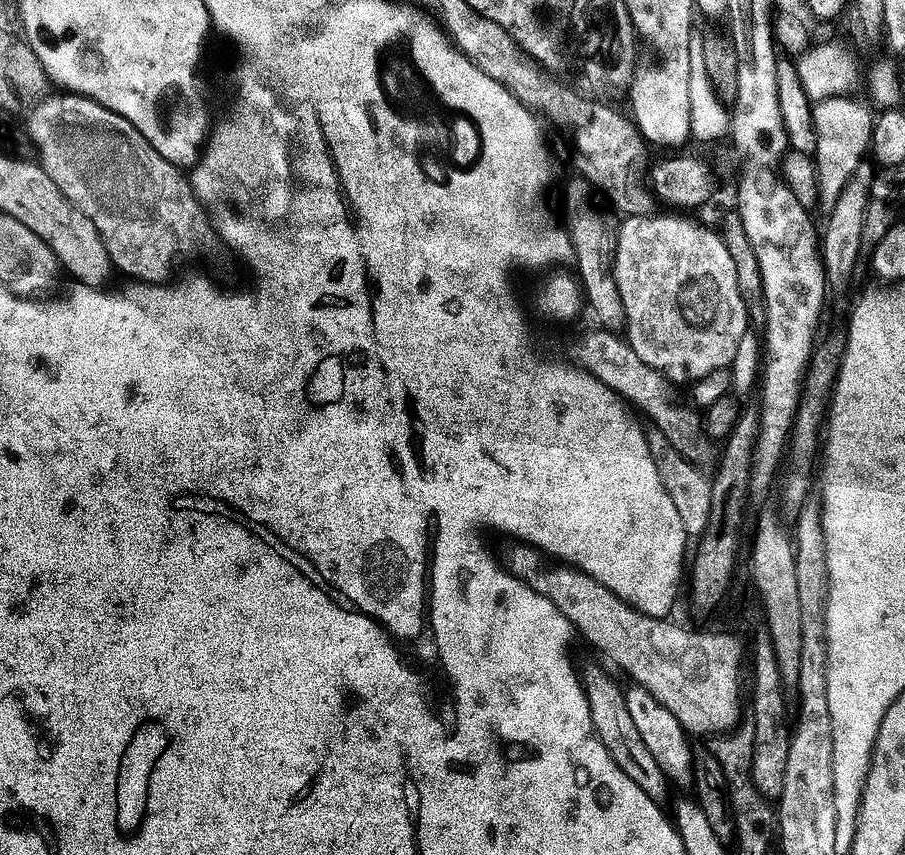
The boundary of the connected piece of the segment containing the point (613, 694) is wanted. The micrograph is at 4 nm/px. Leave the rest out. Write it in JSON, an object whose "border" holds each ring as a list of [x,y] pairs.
{"border":[[[594,664],[589,666],[588,674],[583,673],[581,675],[581,683],[584,685],[584,692],[587,694],[588,705],[591,710],[593,732],[606,746],[607,752],[614,758],[619,769],[651,800],[659,804],[663,803],[663,799],[668,794],[668,788],[670,789],[667,776],[658,766],[654,754],[651,754],[650,750],[647,749],[642,734],[634,725],[623,687],[620,688]]]}

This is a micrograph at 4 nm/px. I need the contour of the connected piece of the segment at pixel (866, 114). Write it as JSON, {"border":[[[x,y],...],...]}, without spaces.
{"border":[[[849,98],[819,101],[812,109],[813,126],[816,129],[815,166],[818,173],[818,196],[828,206],[835,205],[844,193],[845,186],[862,167],[864,151],[872,143],[874,114],[864,104]]]}

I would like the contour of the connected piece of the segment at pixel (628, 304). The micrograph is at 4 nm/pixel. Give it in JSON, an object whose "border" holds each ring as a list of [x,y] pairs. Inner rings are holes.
{"border":[[[640,216],[627,217],[620,226],[617,240],[617,252],[614,258],[614,278],[617,282],[620,298],[622,300],[625,318],[626,318],[626,339],[640,360],[654,368],[654,370],[662,373],[669,381],[676,386],[687,384],[692,386],[716,371],[734,366],[737,360],[742,344],[750,331],[751,321],[748,314],[748,308],[741,293],[738,274],[736,272],[736,263],[732,259],[730,250],[728,250],[723,237],[716,231],[711,232],[710,229],[696,224],[686,218],[674,218],[672,216]]]}

